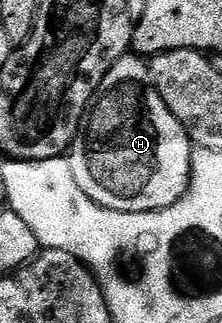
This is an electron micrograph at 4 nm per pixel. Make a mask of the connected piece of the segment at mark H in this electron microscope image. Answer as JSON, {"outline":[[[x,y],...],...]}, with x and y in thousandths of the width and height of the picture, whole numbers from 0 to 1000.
{"outline":[[[554,173],[450,248],[369,353],[306,486],[342,570],[432,632],[523,656],[685,656],[793,632],[856,576],[865,443],[757,322],[676,263],[676,207],[635,176]]]}

